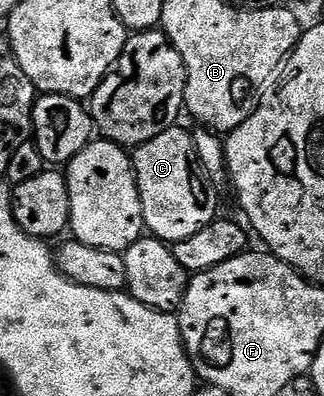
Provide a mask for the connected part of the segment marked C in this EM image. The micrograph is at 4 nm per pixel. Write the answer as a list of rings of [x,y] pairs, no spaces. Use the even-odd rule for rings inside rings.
[[[181,124],[170,126],[168,130],[159,132],[155,140],[147,140],[142,146],[136,147],[131,154],[133,173],[137,175],[137,187],[141,197],[146,231],[152,237],[170,244],[187,240],[187,236],[195,236],[199,228],[207,228],[207,224],[211,224],[219,214],[217,198],[213,195],[214,187],[207,181],[201,164],[197,161],[192,133],[188,129],[185,131],[183,126]]]

